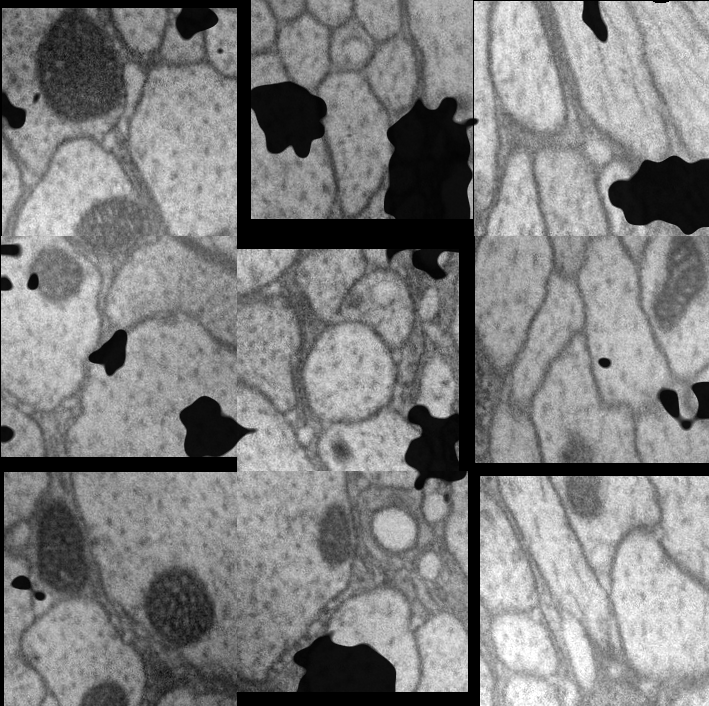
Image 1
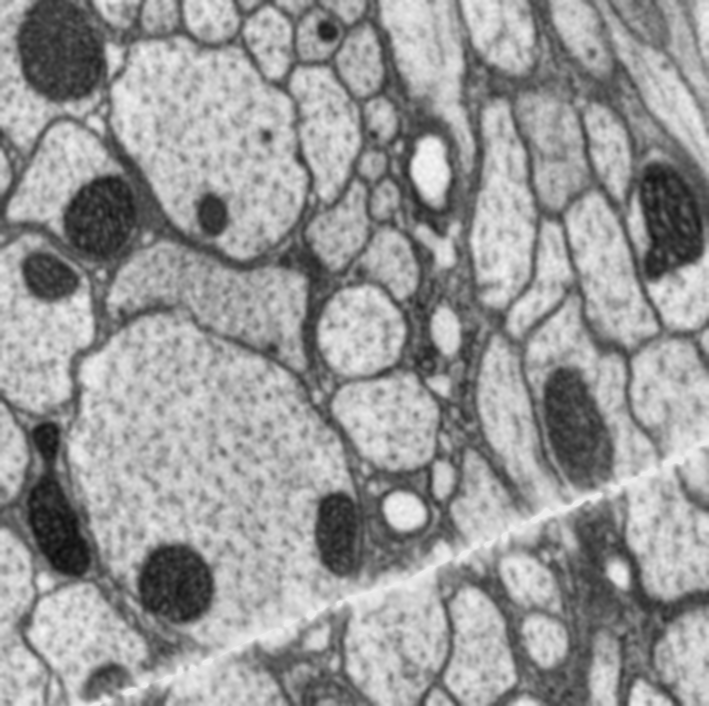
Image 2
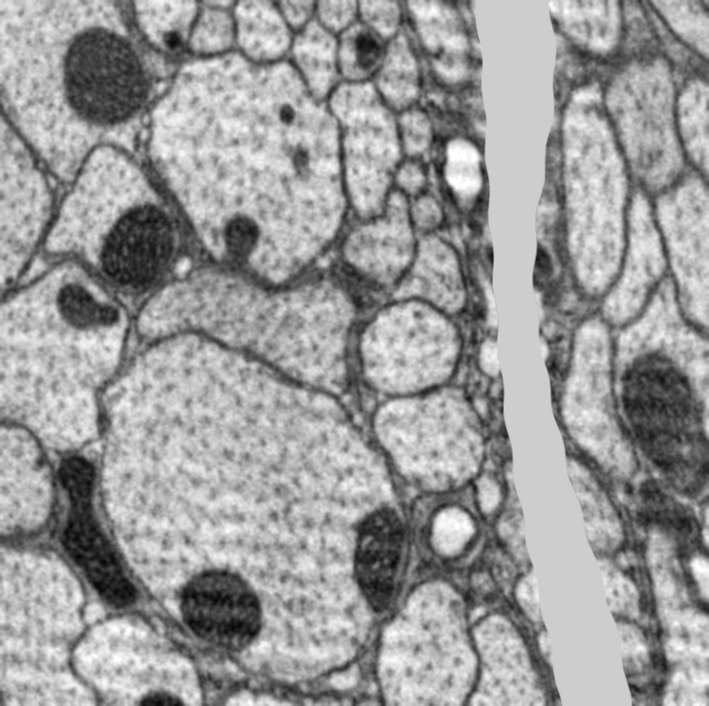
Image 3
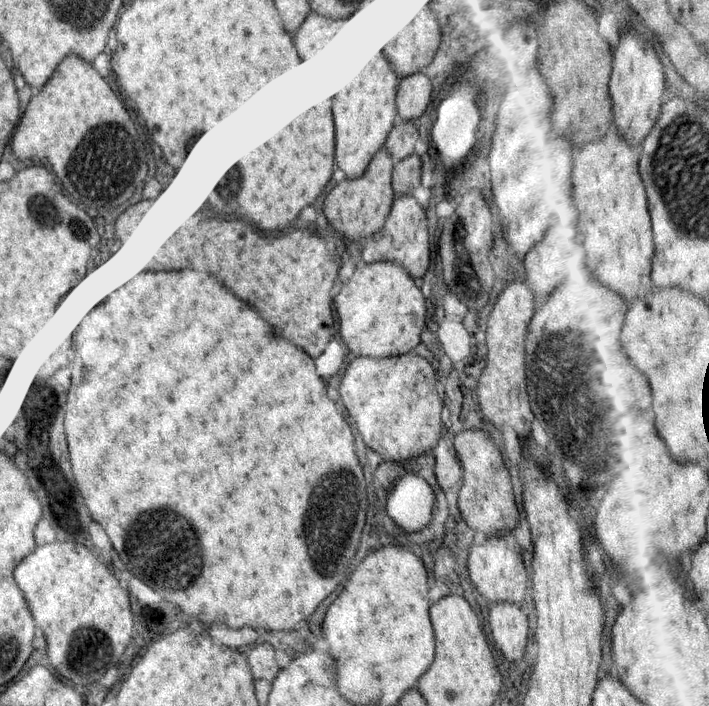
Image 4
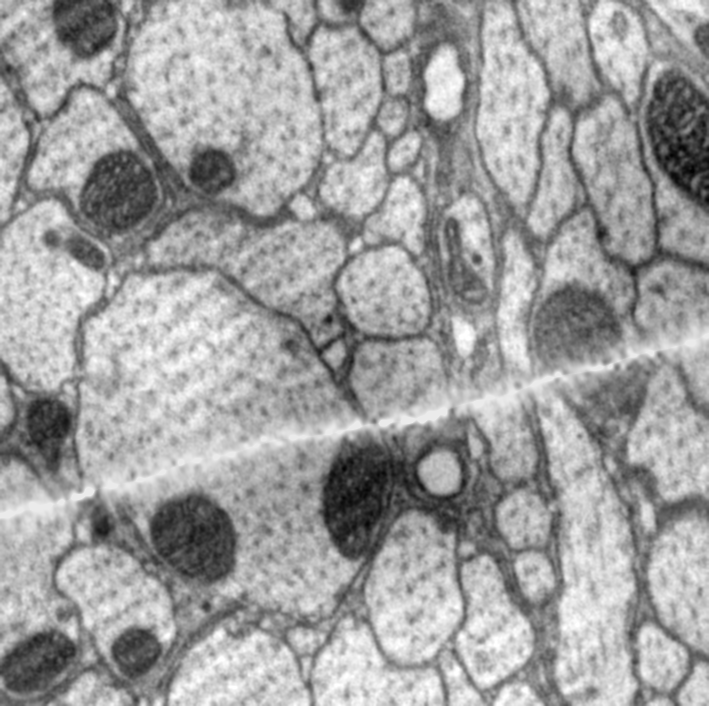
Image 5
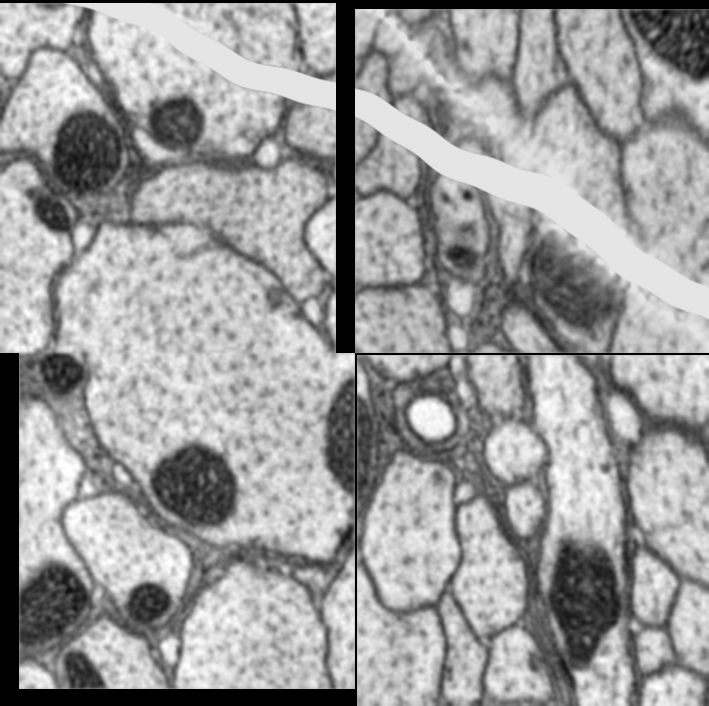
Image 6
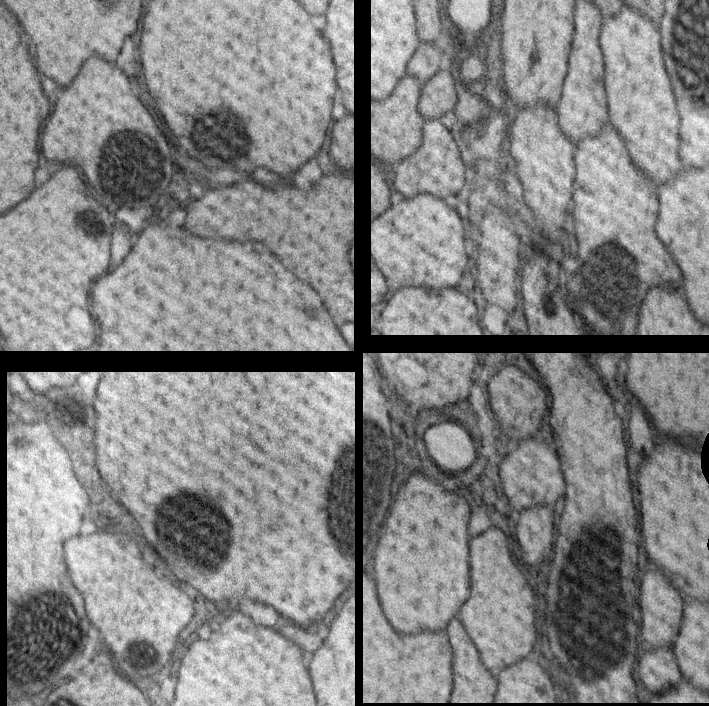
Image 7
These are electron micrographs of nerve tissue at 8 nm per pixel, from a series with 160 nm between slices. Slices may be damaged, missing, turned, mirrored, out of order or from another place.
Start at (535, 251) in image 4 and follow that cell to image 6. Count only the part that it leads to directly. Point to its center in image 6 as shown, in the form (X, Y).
(540, 72)

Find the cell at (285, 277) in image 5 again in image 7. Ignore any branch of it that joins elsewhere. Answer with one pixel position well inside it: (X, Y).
(311, 235)

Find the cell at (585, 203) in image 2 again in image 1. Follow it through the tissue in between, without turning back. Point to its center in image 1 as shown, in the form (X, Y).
(627, 364)

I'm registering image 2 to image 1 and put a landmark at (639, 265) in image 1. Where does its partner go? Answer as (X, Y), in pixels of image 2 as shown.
(622, 244)

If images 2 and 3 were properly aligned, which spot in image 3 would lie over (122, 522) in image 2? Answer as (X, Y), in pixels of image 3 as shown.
(161, 562)

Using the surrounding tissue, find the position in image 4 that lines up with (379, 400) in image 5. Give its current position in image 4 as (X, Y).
(374, 404)

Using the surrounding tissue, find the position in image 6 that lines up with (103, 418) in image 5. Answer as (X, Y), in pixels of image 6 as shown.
(112, 378)

